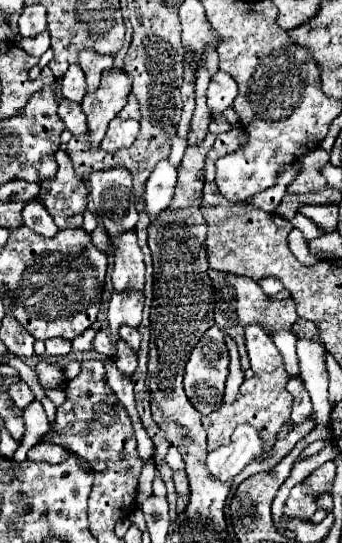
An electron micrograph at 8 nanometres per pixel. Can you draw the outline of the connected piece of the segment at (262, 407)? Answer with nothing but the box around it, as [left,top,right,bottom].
[203,326,293,453]

